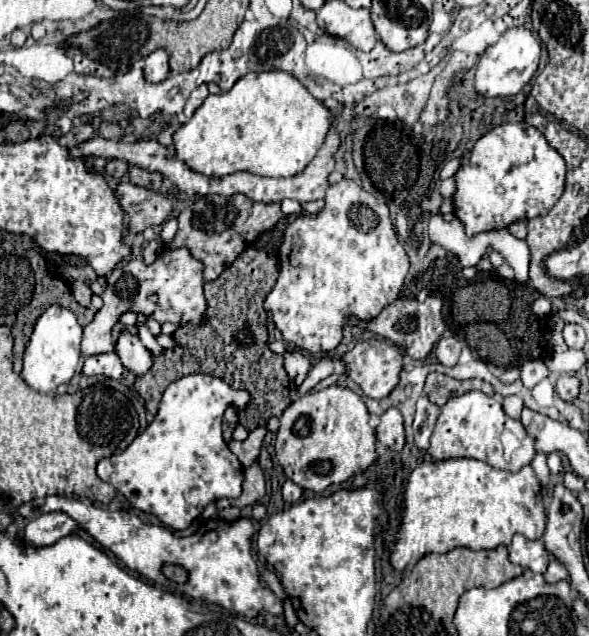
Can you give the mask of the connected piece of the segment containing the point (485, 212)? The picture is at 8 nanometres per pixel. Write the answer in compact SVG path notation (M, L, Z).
M526 122L500 124L474 144L470 164L454 174L458 186L454 214L462 220L468 236L548 214L564 192L564 174L564 158L548 146L546 138L534 126Z

